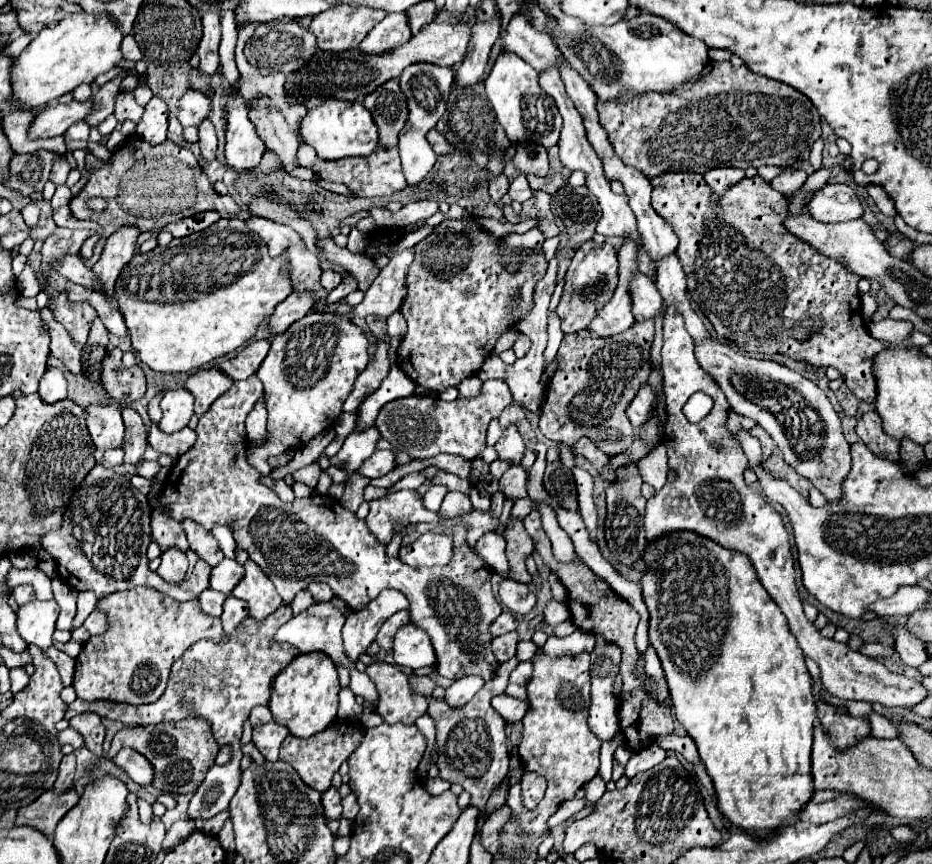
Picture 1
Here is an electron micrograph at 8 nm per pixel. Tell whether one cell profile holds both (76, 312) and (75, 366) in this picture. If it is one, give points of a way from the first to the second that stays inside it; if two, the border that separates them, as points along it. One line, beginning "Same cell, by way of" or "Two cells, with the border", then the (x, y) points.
Two cells, with the border (48, 306), (53, 310), (55, 319), (67, 329), (73, 341), (83, 347)

